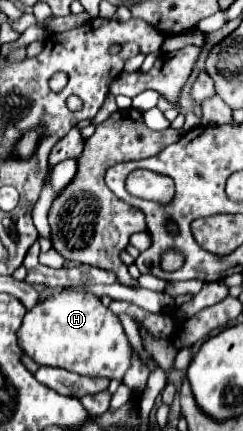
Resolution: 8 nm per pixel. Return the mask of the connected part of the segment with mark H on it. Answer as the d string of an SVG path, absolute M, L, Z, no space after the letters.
M54 292L44 302L26 312L18 330L22 350L42 366L60 366L84 376L108 376L122 380L132 364L132 346L116 314L102 302L94 302L94 294Z

